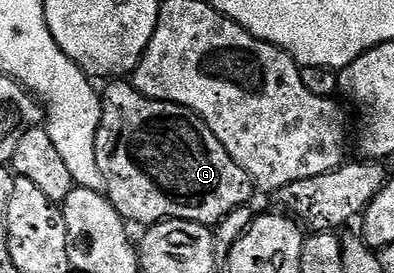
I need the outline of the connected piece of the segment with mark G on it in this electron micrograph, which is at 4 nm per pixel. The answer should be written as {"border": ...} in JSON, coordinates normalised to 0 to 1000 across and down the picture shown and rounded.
{"border":[[[299,286],[256,341],[259,443],[244,491],[244,597],[264,637],[266,714],[294,755],[312,806],[378,828],[409,806],[485,806],[500,821],[551,828],[599,755],[637,744],[635,645],[558,535],[558,505],[492,410],[467,388],[388,366],[355,344],[338,304]]]}

